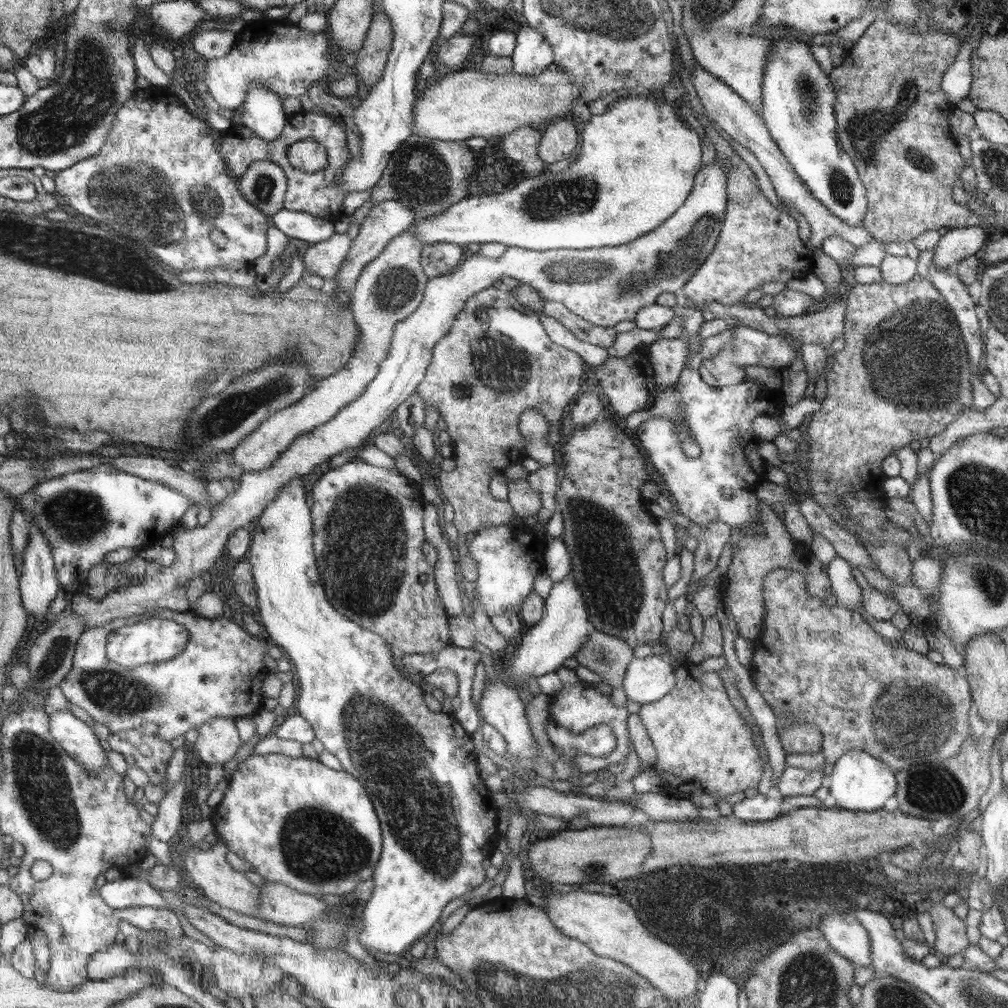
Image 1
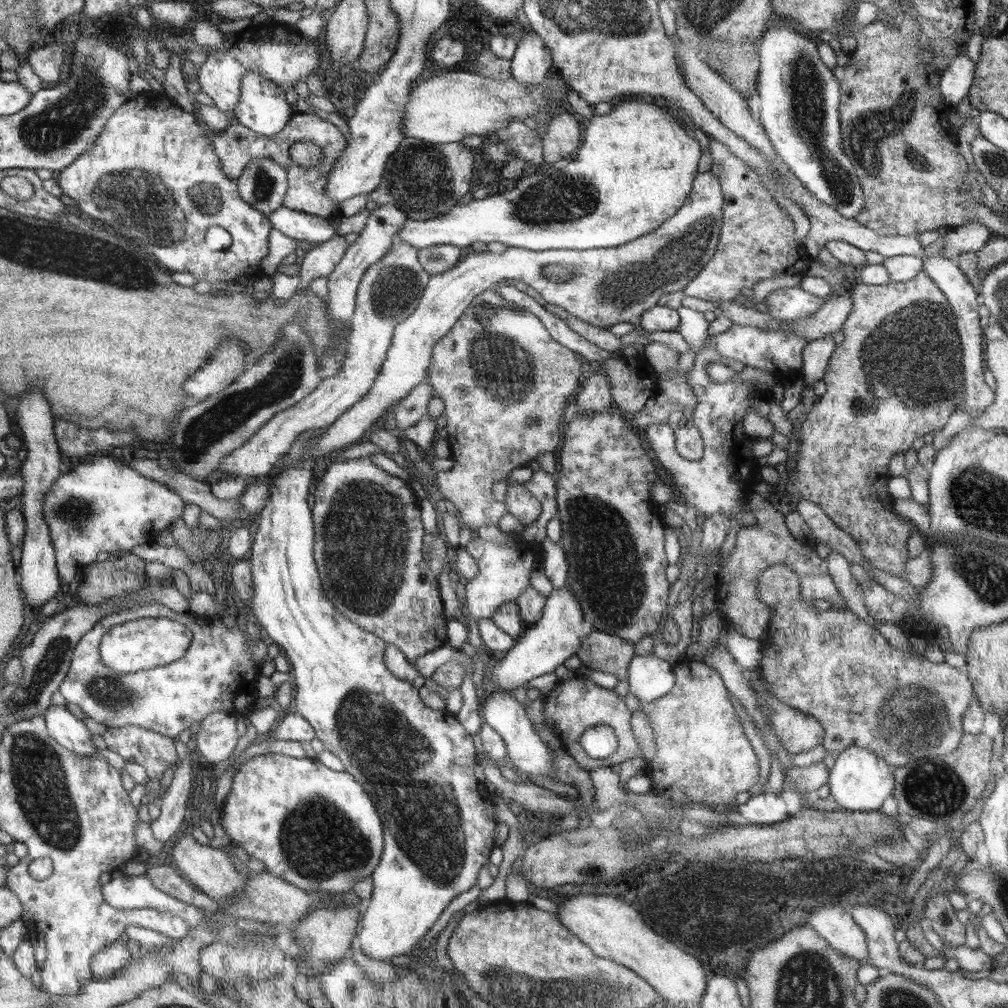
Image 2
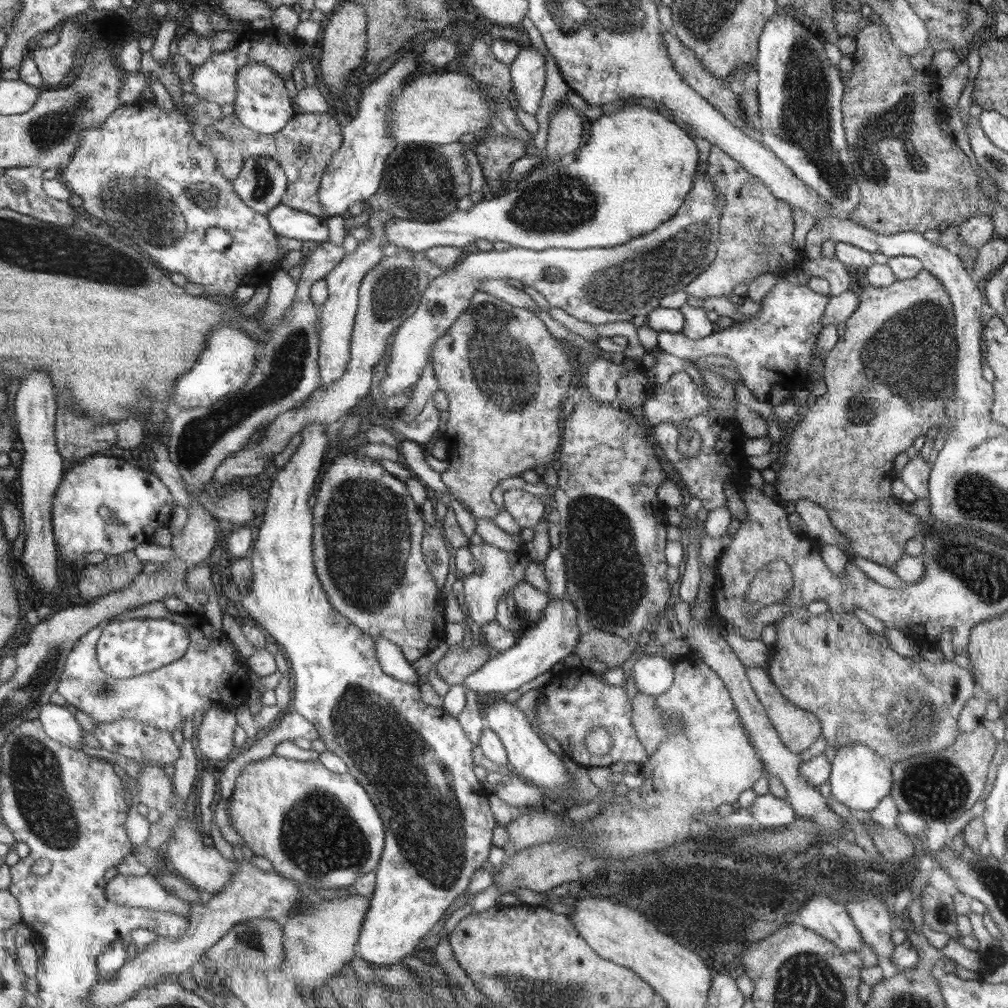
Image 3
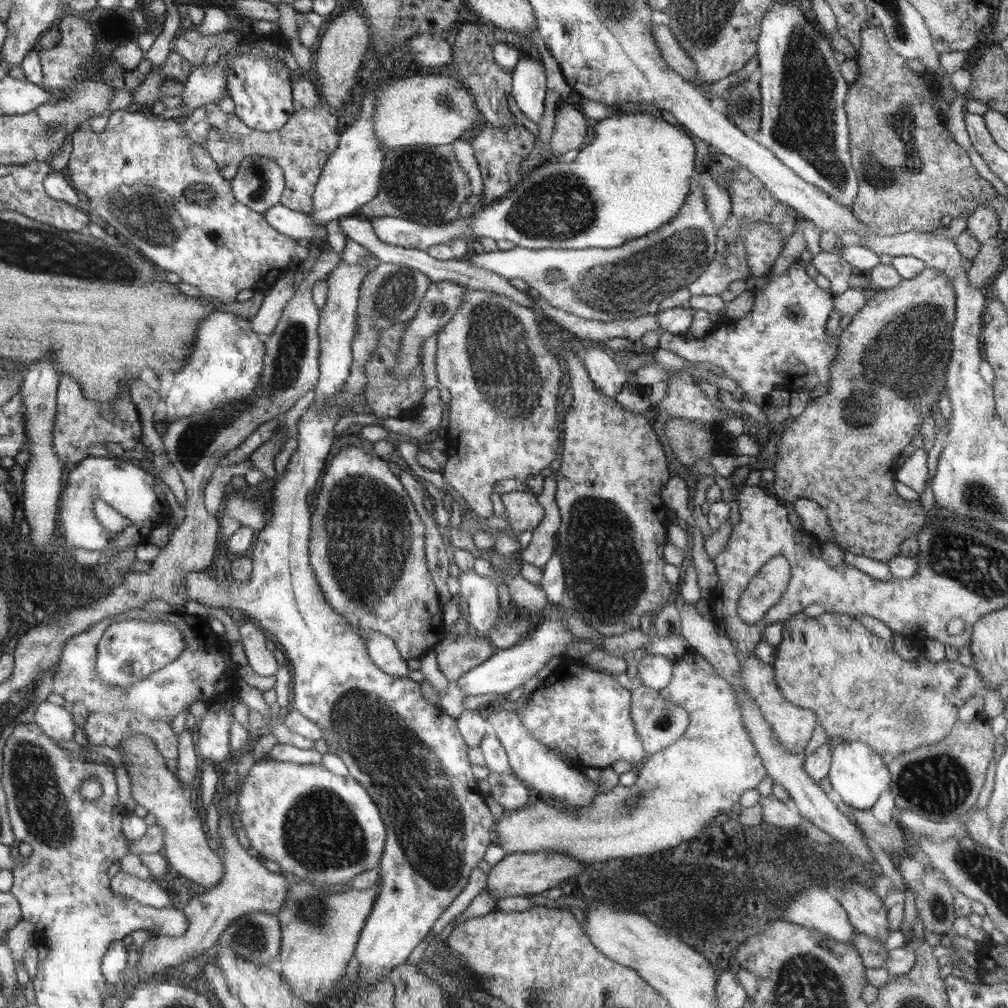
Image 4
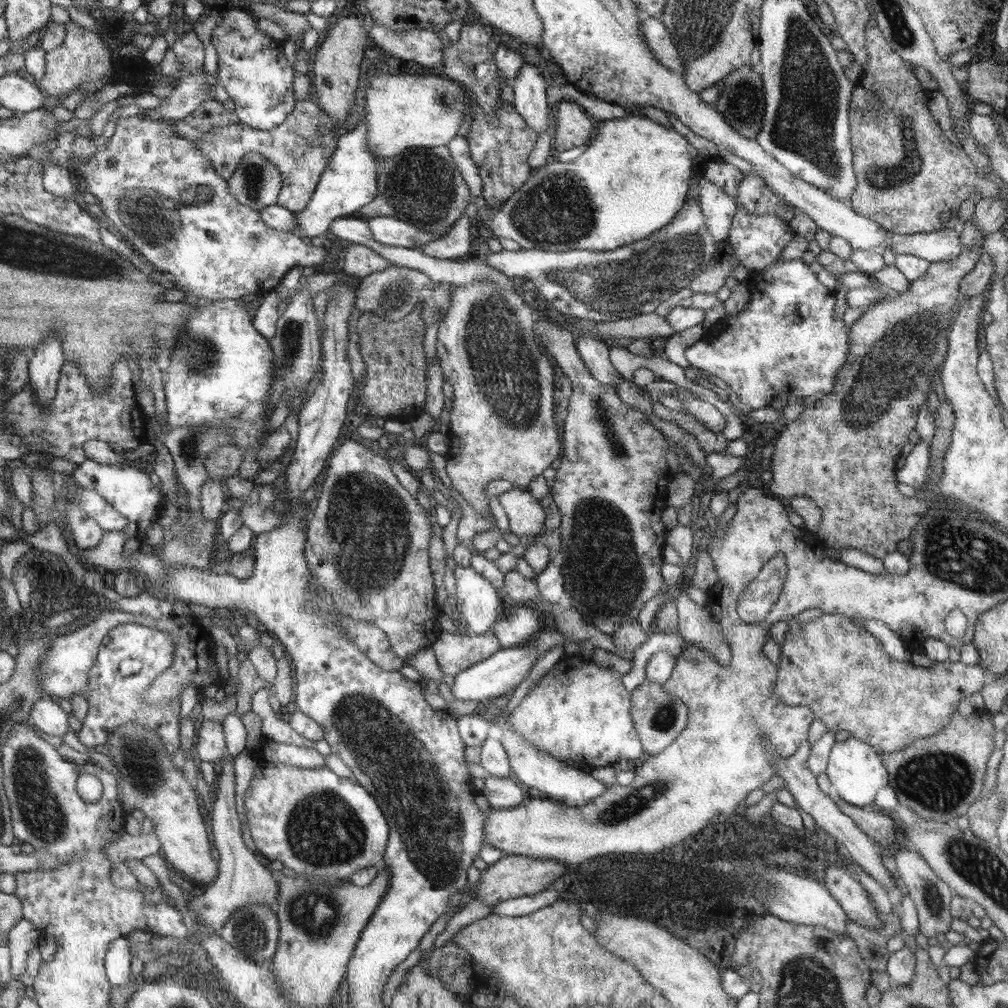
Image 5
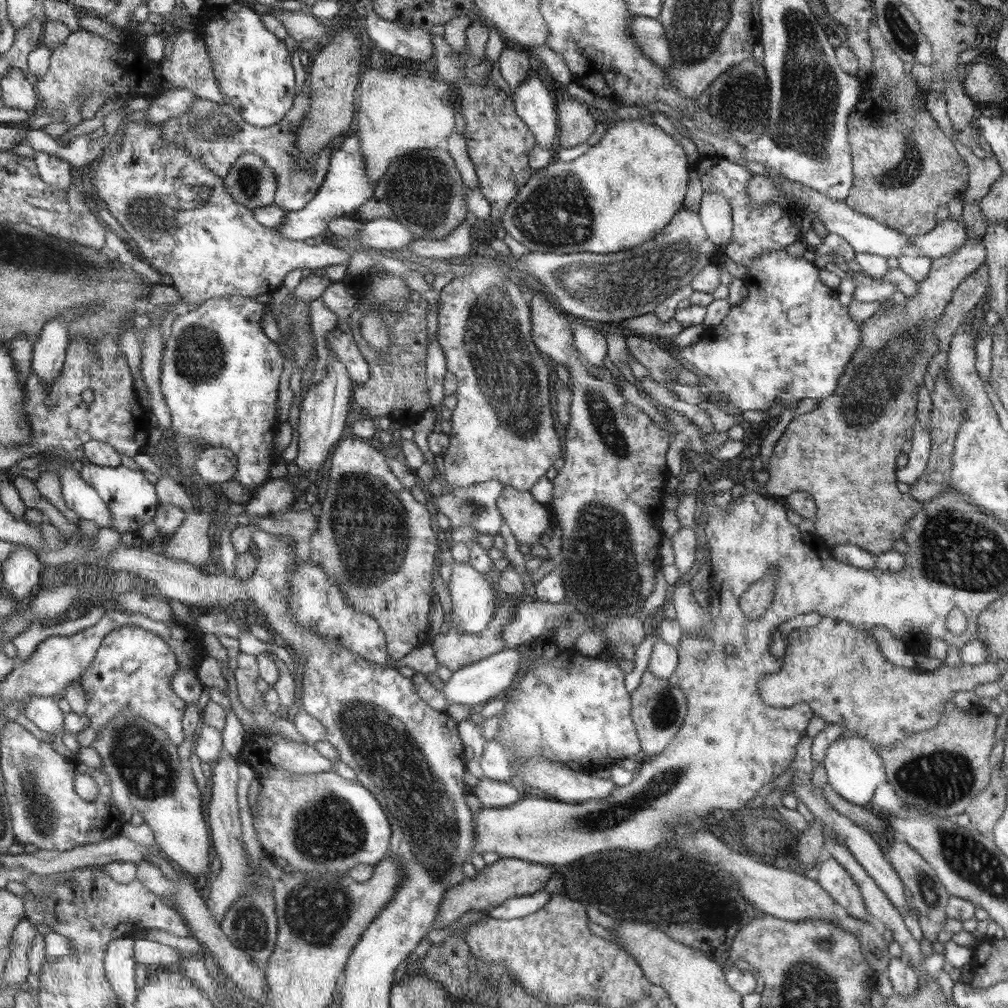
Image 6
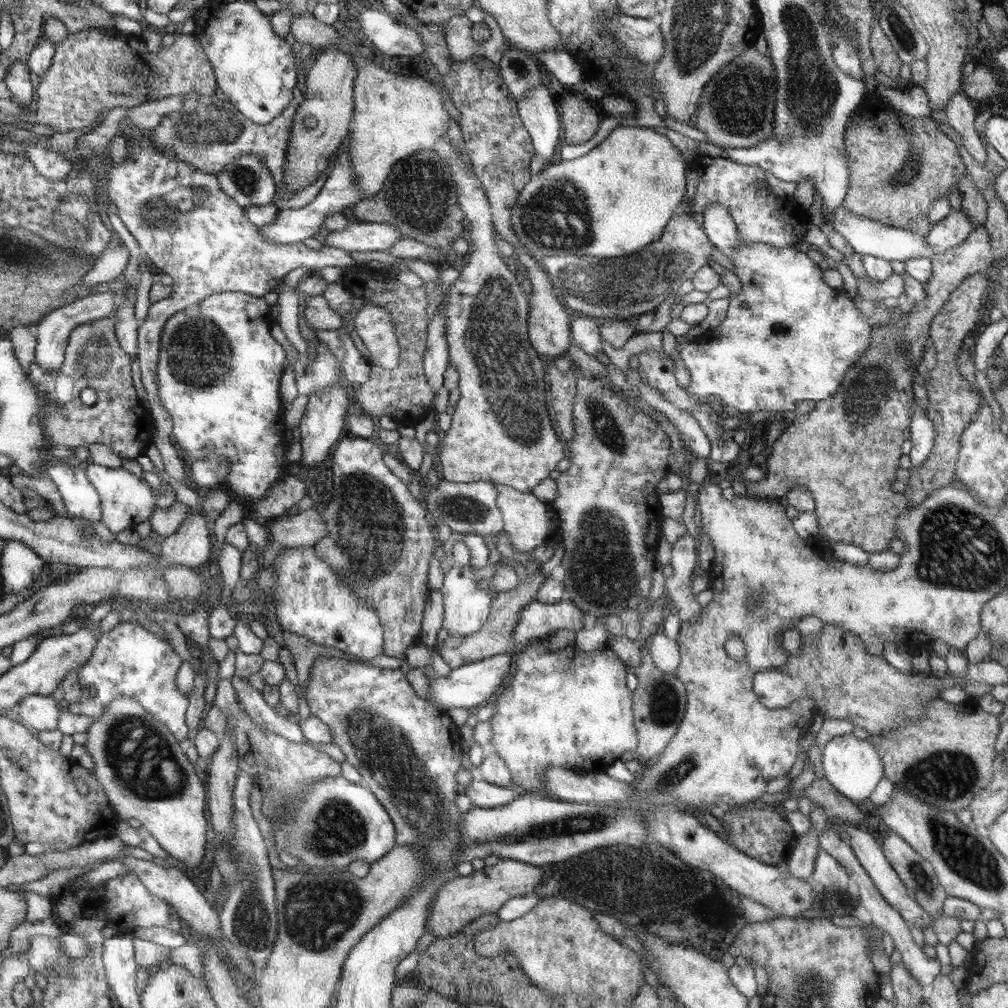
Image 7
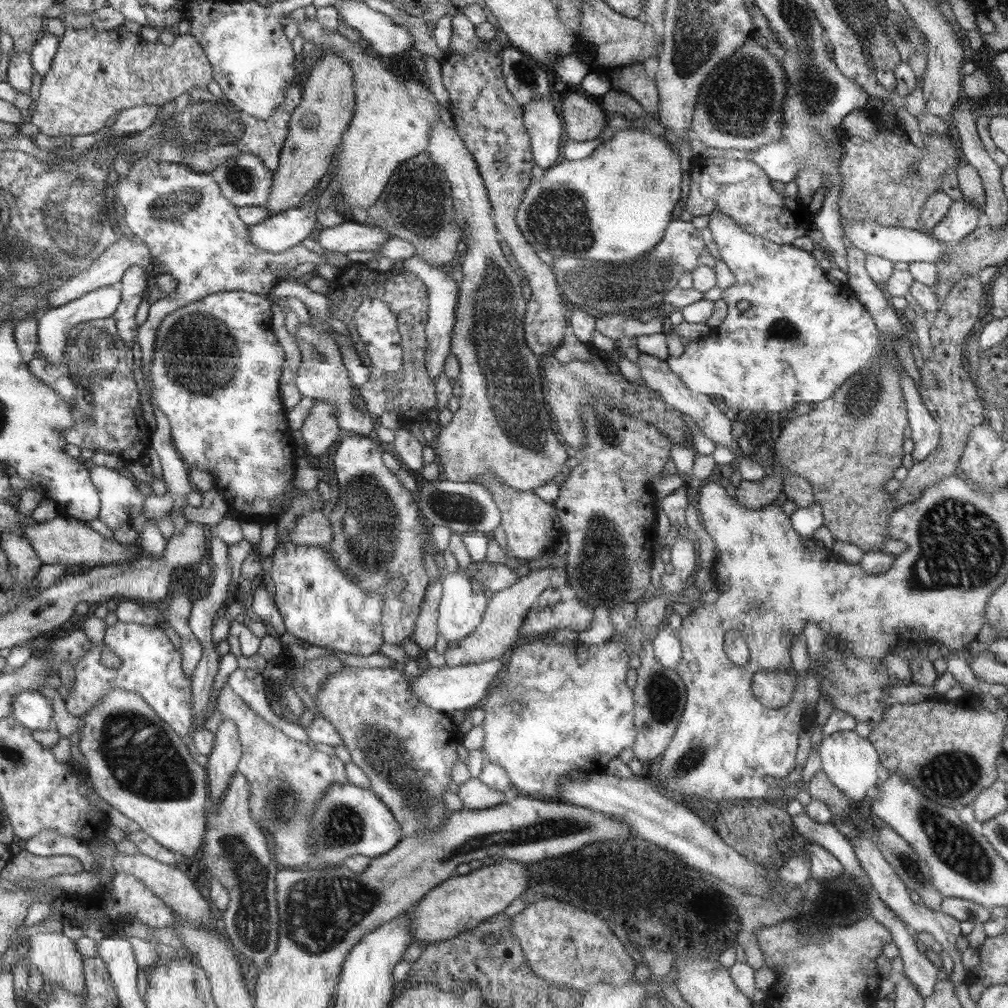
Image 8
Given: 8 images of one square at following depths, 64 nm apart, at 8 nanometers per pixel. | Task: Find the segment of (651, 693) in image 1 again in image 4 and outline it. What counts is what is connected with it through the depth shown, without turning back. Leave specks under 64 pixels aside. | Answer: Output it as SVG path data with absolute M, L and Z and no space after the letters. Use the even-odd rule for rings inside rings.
M662 655L643 656L638 664L638 675L642 685L661 691L670 683L673 675L674 659Z

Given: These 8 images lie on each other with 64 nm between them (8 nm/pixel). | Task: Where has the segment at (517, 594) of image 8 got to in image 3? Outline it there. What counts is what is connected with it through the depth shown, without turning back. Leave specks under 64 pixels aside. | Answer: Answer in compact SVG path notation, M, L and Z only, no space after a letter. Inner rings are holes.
M477 641L468 648L464 647L463 643L448 645L446 653L440 657L435 669L448 686L452 687L452 685L462 684L468 675L486 663L488 656L490 656L488 648Z

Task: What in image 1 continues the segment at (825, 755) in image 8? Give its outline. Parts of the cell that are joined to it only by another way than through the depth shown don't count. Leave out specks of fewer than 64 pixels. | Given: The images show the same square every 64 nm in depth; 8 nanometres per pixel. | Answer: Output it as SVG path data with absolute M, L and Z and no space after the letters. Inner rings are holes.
M852 749L843 754L833 764L832 774L827 785L829 794L836 799L838 809L872 813L884 806L884 802L894 796L896 778L894 772L886 766L882 759L874 757L862 749Z

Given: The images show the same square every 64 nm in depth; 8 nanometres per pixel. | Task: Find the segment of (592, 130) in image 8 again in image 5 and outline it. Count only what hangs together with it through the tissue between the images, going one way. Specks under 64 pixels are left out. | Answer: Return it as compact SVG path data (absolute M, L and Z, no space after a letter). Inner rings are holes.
M560 100L554 107L556 117L556 153L578 148L588 141L594 124L577 102Z

